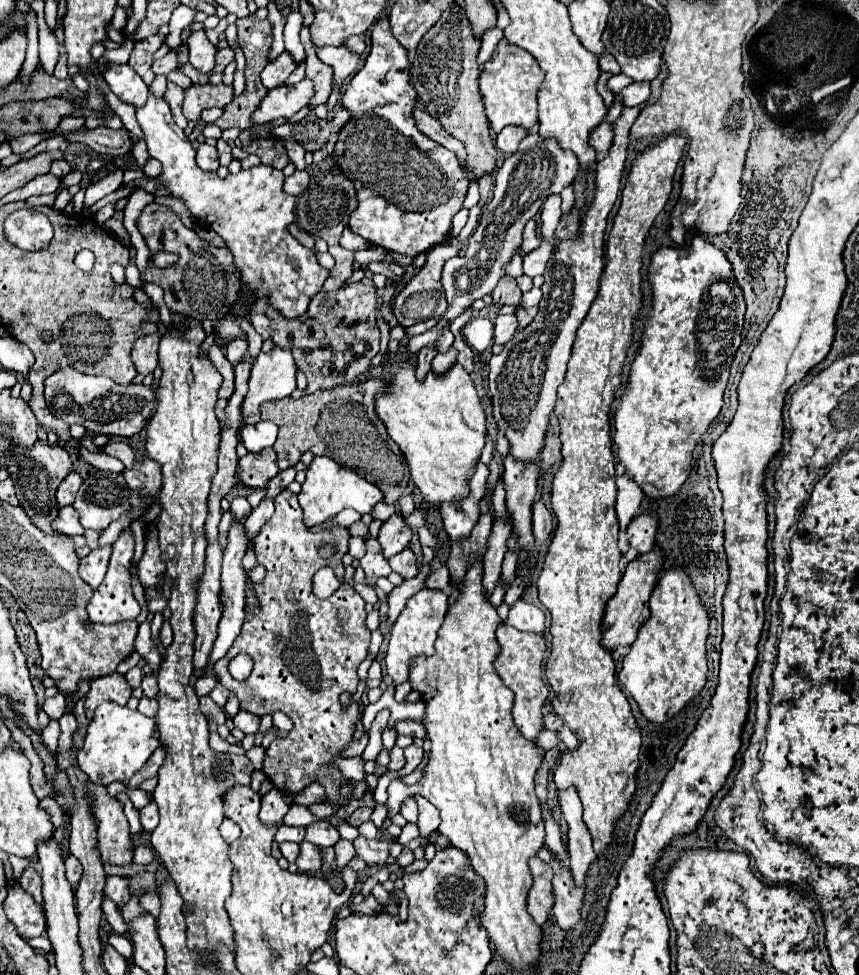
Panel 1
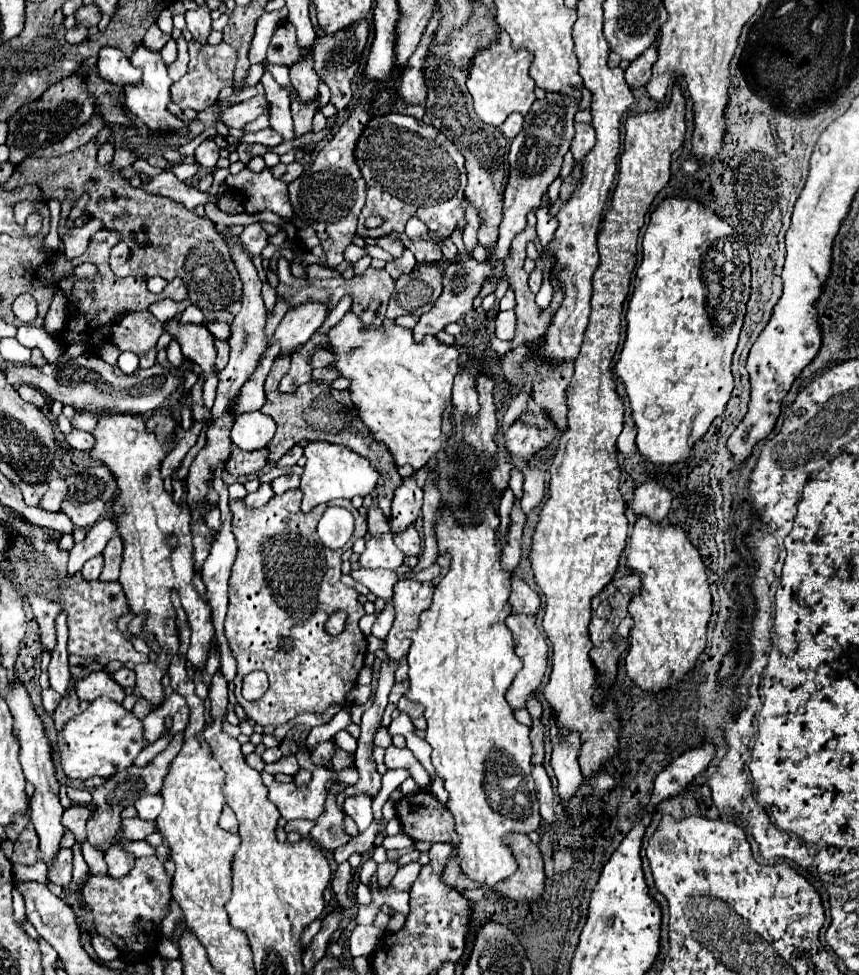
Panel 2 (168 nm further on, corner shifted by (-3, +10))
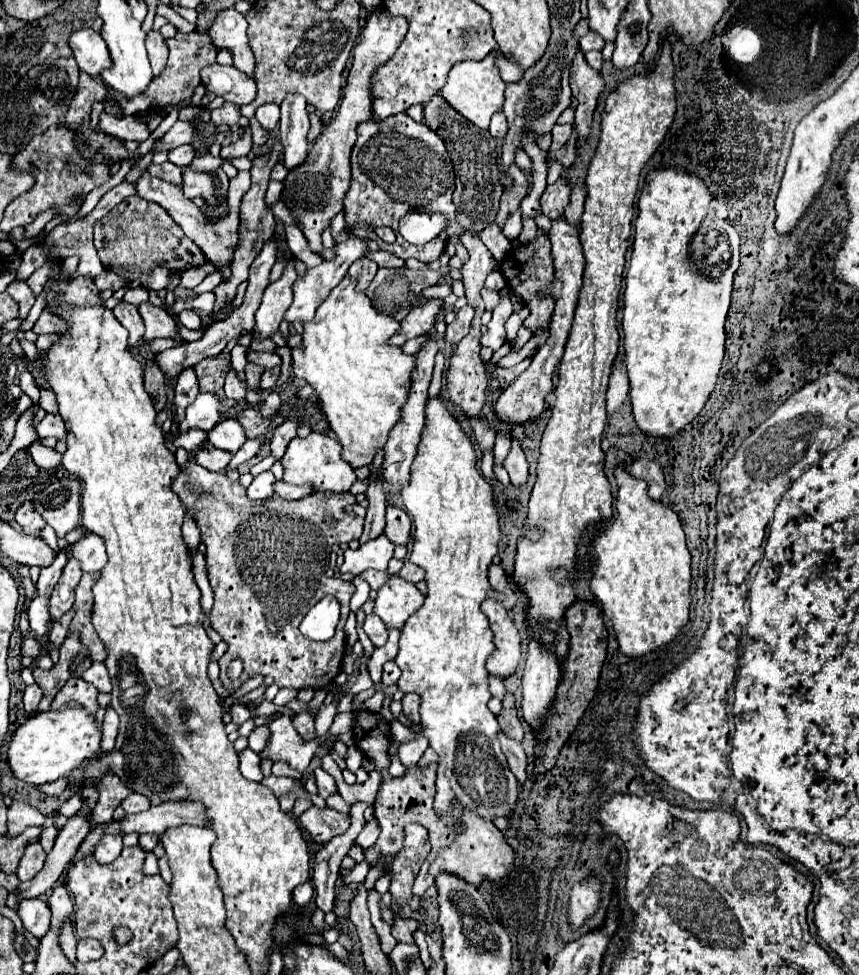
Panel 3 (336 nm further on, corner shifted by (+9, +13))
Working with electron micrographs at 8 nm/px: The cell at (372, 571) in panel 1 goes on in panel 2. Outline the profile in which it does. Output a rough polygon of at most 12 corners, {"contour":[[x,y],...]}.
{"contour":[[392,534],[372,536],[358,562],[364,570],[396,570],[404,554]]}

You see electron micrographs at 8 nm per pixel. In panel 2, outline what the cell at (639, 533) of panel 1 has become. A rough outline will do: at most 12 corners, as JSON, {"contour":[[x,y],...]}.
{"contour":[[646,480],[636,488],[632,508],[652,522],[668,516],[672,494]]}

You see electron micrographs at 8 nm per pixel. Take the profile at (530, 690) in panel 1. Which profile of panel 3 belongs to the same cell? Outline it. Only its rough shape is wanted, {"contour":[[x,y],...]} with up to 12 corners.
{"contour":[[494,599],[482,603],[494,631],[490,677],[516,673],[522,657],[520,633],[510,613]]}

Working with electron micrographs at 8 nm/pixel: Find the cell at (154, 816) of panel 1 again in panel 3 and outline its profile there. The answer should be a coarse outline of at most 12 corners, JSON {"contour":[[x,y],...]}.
{"contour":[[130,793],[122,807],[126,813],[148,811],[150,801]]}

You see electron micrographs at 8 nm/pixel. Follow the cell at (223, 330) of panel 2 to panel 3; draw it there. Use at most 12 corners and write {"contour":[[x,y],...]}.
{"contour":[[190,309],[180,313],[180,323],[188,329],[200,329],[202,319]]}

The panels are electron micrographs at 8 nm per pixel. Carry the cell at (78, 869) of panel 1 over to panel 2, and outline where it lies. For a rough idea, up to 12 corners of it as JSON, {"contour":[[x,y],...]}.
{"contour":[[62,848],[48,866],[48,882],[72,882],[72,850]]}

